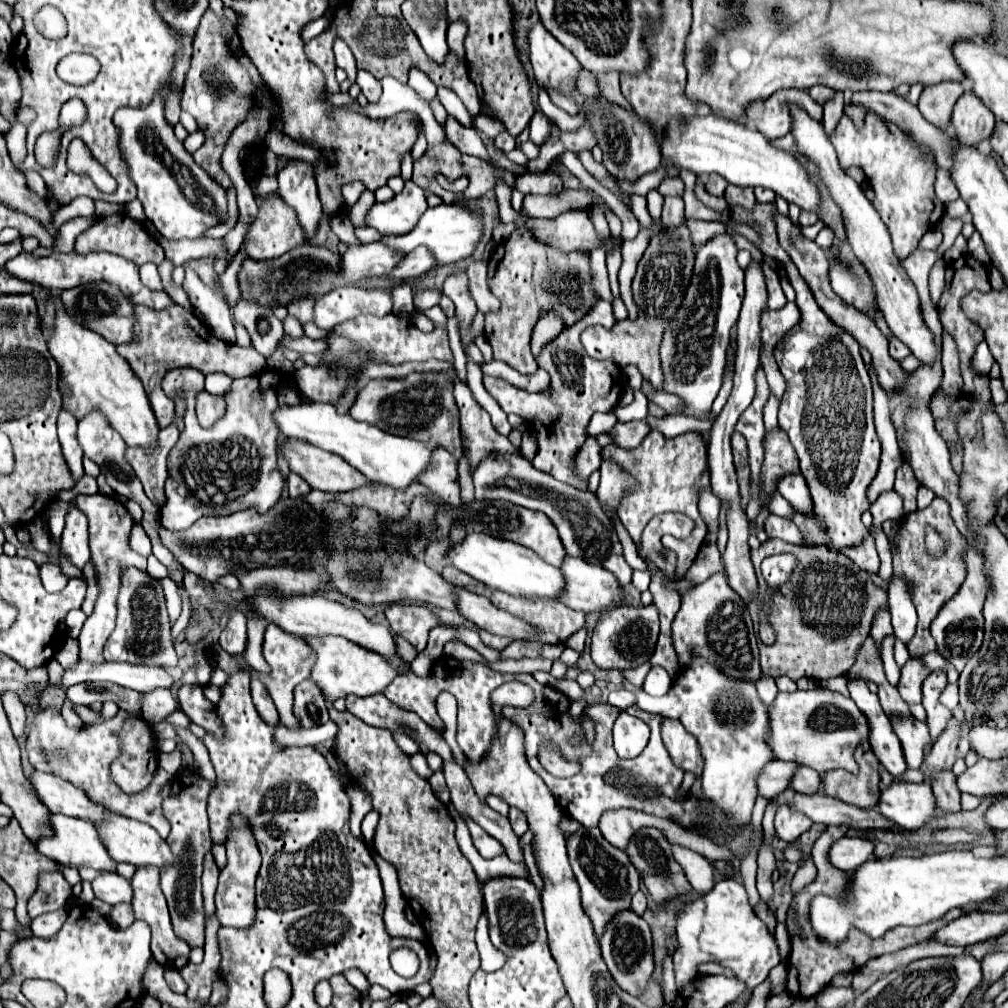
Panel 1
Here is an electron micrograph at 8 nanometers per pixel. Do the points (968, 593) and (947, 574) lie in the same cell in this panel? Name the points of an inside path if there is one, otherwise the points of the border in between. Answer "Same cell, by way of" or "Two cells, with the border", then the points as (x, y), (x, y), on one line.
Two cells, with the border (936, 618), (939, 610), (944, 607), (945, 602), (950, 600), (959, 591), (961, 584), (964, 582), (966, 566), (963, 556), (966, 550), (966, 540)

